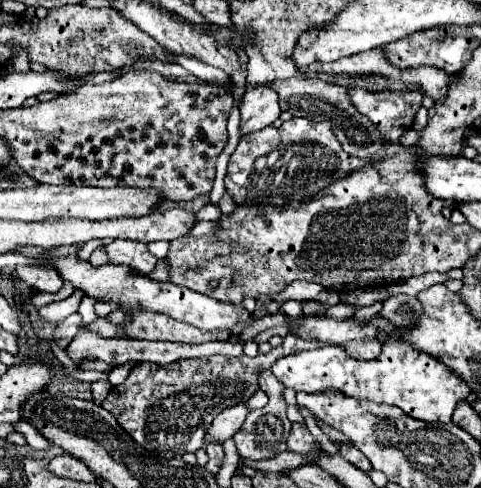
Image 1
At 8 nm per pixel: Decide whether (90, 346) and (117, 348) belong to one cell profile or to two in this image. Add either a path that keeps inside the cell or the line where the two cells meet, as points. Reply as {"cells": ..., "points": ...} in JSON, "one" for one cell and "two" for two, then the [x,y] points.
{"cells":"one","points":[[103,350]]}

